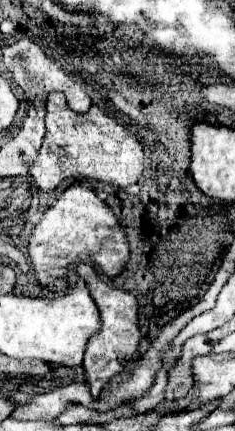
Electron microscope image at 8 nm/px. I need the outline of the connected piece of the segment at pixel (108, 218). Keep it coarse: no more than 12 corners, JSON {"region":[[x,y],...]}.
{"region":[[73,183],[31,233],[39,283],[65,291],[69,269],[117,277],[129,241],[115,213]]}

